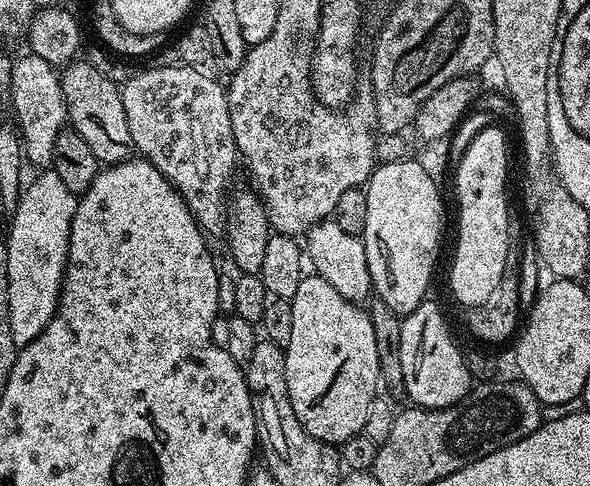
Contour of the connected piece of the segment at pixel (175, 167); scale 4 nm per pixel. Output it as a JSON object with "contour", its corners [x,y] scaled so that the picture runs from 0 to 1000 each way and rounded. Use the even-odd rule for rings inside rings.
{"contour":[[[295,132],[281,134],[283,136],[263,136],[258,144],[242,144],[237,152],[225,154],[215,171],[207,171],[205,183],[208,187],[208,212],[212,214],[212,247],[219,247],[222,296],[241,323],[247,325],[251,333],[256,333],[292,374],[298,391],[303,393],[303,401],[314,412],[320,436],[331,449],[331,459],[336,461],[346,484],[376,484],[381,473],[381,426],[388,414],[388,389],[385,391],[385,381],[392,374],[392,356],[398,350],[398,333],[402,342],[402,311],[398,305],[398,282],[395,280],[395,255],[388,247],[385,189],[376,167],[347,156],[327,140],[314,140],[312,136],[298,136]]]}

